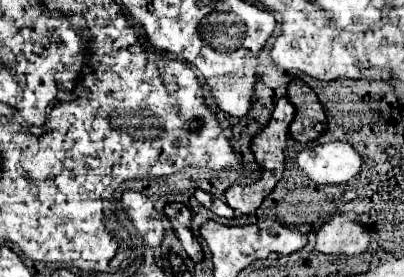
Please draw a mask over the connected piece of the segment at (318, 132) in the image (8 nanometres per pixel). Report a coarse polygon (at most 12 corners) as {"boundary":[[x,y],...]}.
{"boundary":[[308,84],[288,86],[296,106],[290,136],[312,142],[326,132],[326,114]]}

